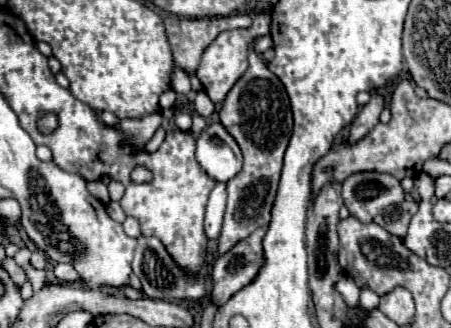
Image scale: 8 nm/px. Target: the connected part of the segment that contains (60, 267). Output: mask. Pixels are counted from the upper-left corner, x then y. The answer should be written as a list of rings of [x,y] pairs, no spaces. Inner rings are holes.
[[[57,264],[55,266],[55,276],[61,282],[79,282],[81,276],[77,276],[77,270],[71,264]]]

